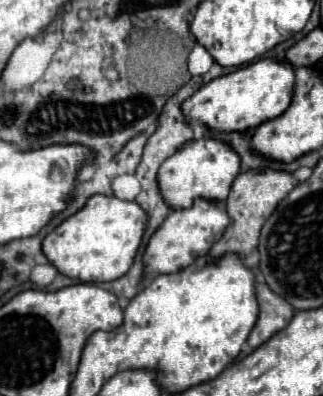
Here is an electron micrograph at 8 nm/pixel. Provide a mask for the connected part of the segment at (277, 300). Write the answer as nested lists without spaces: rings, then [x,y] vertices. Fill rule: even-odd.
[[[263,282],[257,284],[257,300],[259,300],[259,318],[247,340],[251,348],[265,344],[265,340],[269,340],[281,328],[285,328],[297,312],[283,296],[277,296]]]

